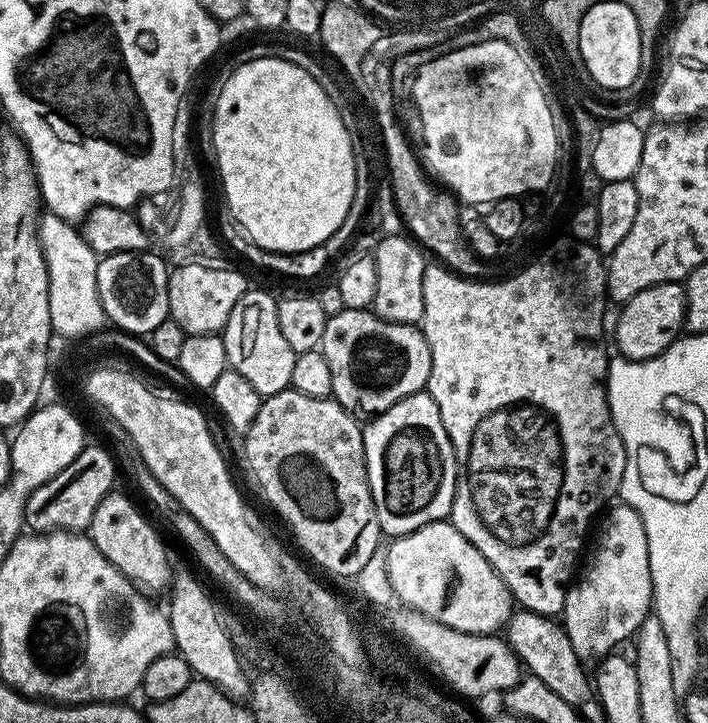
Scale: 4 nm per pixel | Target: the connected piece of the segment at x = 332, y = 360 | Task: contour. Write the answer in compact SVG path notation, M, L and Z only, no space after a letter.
M343 308L338 314L328 317L326 330L320 339L326 363L330 365L332 396L336 403L357 418L371 418L390 410L402 398L423 392L430 378L430 346L423 331L415 324L395 324L377 316L367 308Z

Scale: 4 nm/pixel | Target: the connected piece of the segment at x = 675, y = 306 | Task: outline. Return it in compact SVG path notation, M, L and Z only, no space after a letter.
M655 284L638 294L631 296L619 309L620 317L616 320L616 348L621 357L626 360L649 360L658 354L662 354L674 341L680 339L685 331L684 326L684 285Z

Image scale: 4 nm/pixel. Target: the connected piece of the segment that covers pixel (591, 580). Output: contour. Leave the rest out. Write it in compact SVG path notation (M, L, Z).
M623 502L613 503L607 512L600 537L596 540L596 549L584 573L582 568L578 579L569 587L562 613L567 637L580 660L586 664L603 659L615 649L614 646L619 647L631 639L652 608L650 554L642 518Z

